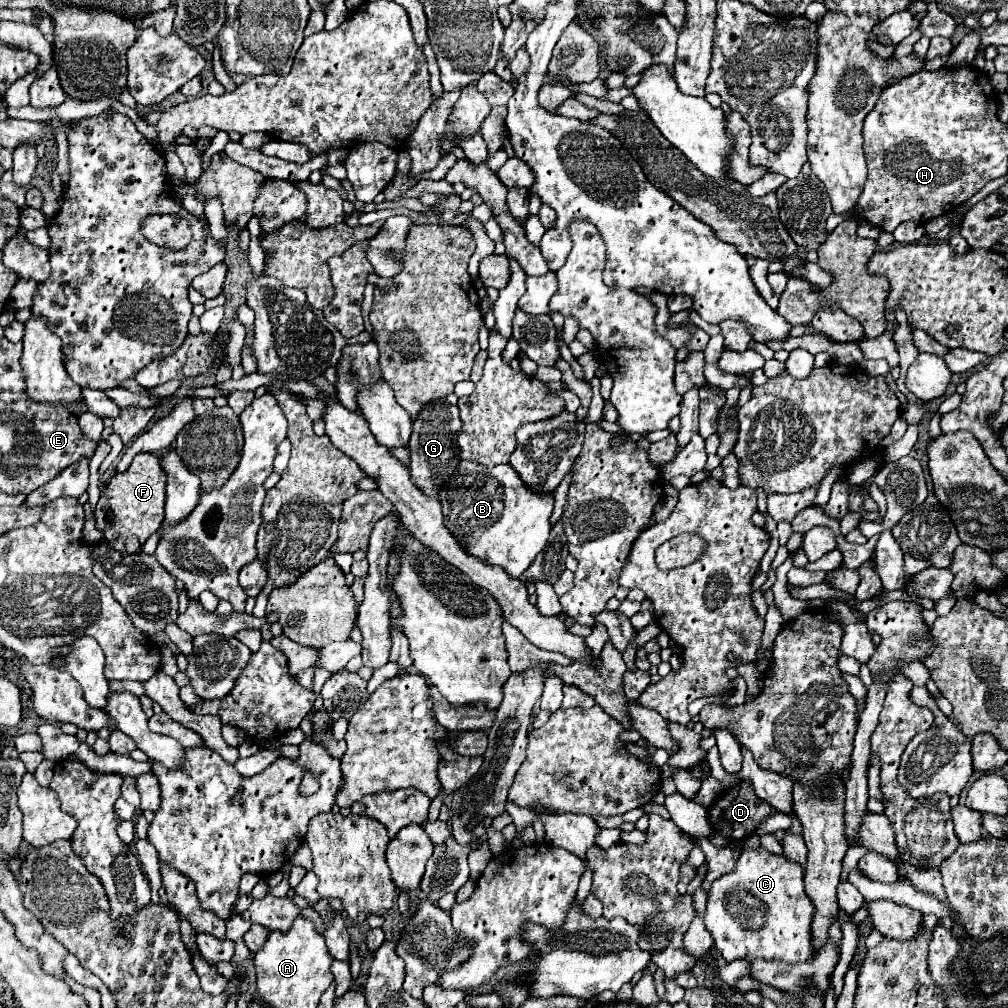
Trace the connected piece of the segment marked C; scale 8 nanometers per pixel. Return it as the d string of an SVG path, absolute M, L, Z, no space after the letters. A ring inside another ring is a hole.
M763 848L741 850L735 868L711 884L703 922L715 940L715 948L727 962L733 962L737 958L743 960L765 958L797 964L813 958L813 948L809 940L809 922L813 922L813 904L805 896L803 868L799 864L791 864L791 860L787 860L785 856L771 854Z

